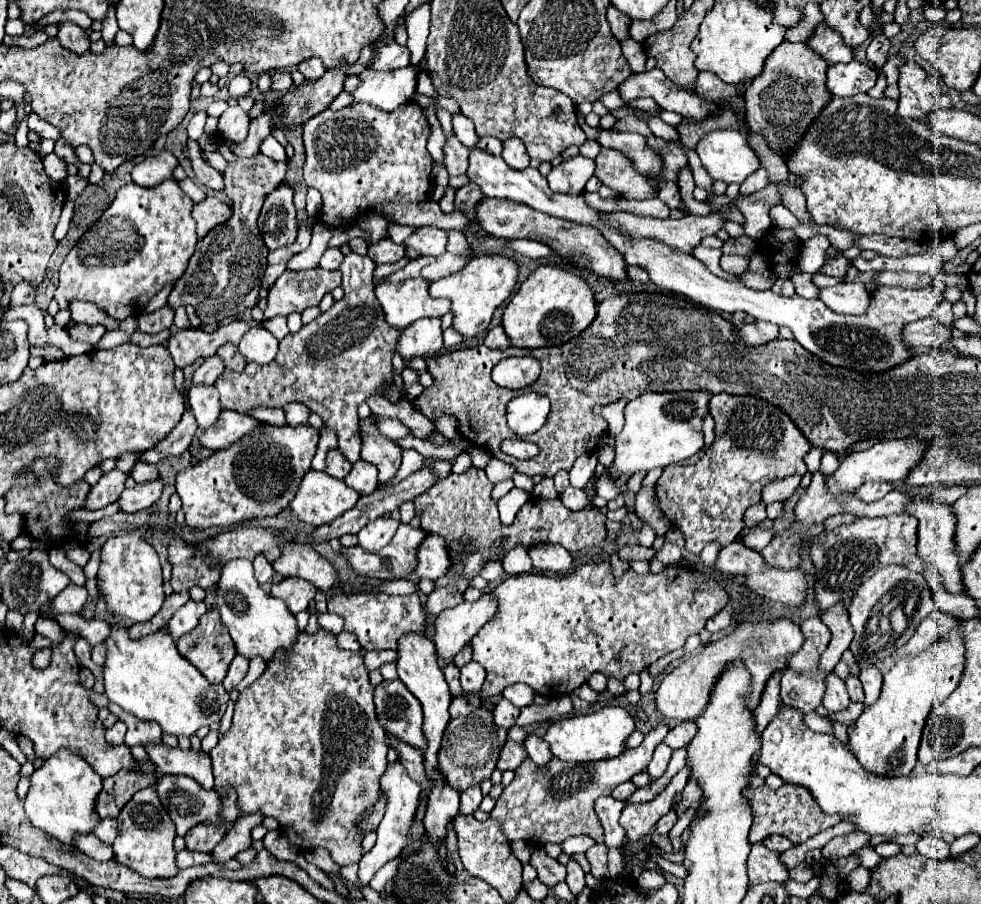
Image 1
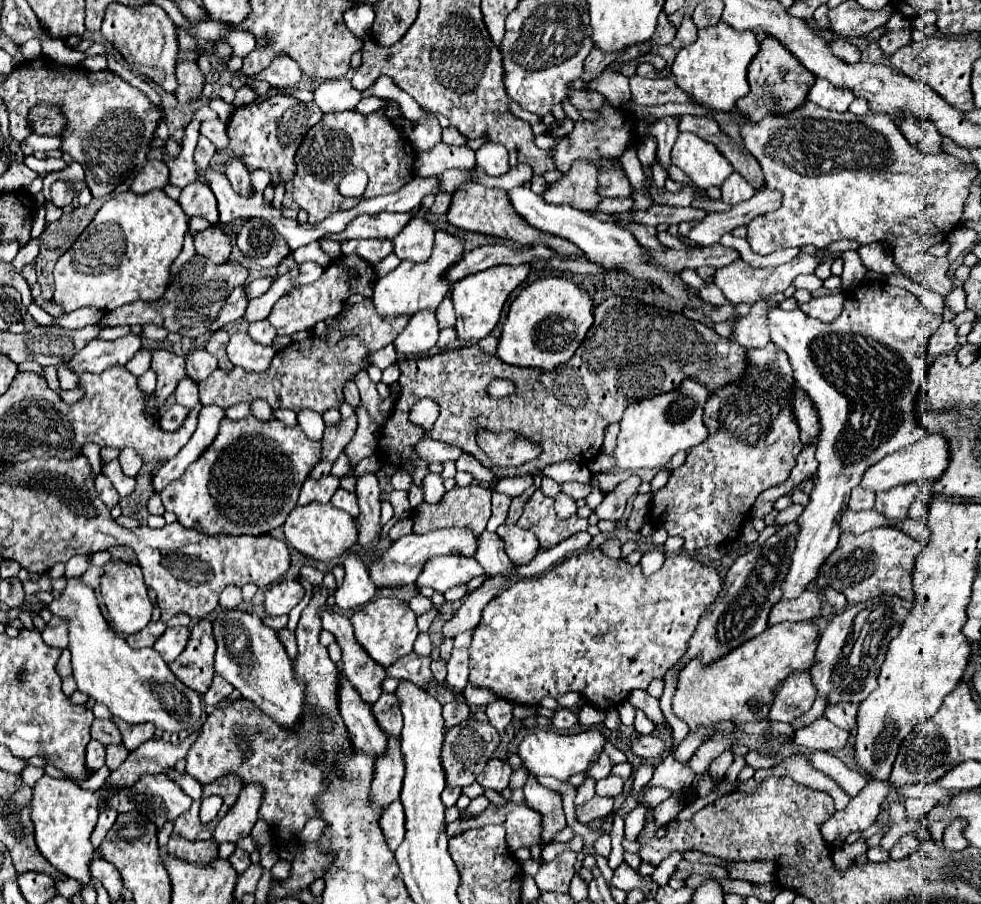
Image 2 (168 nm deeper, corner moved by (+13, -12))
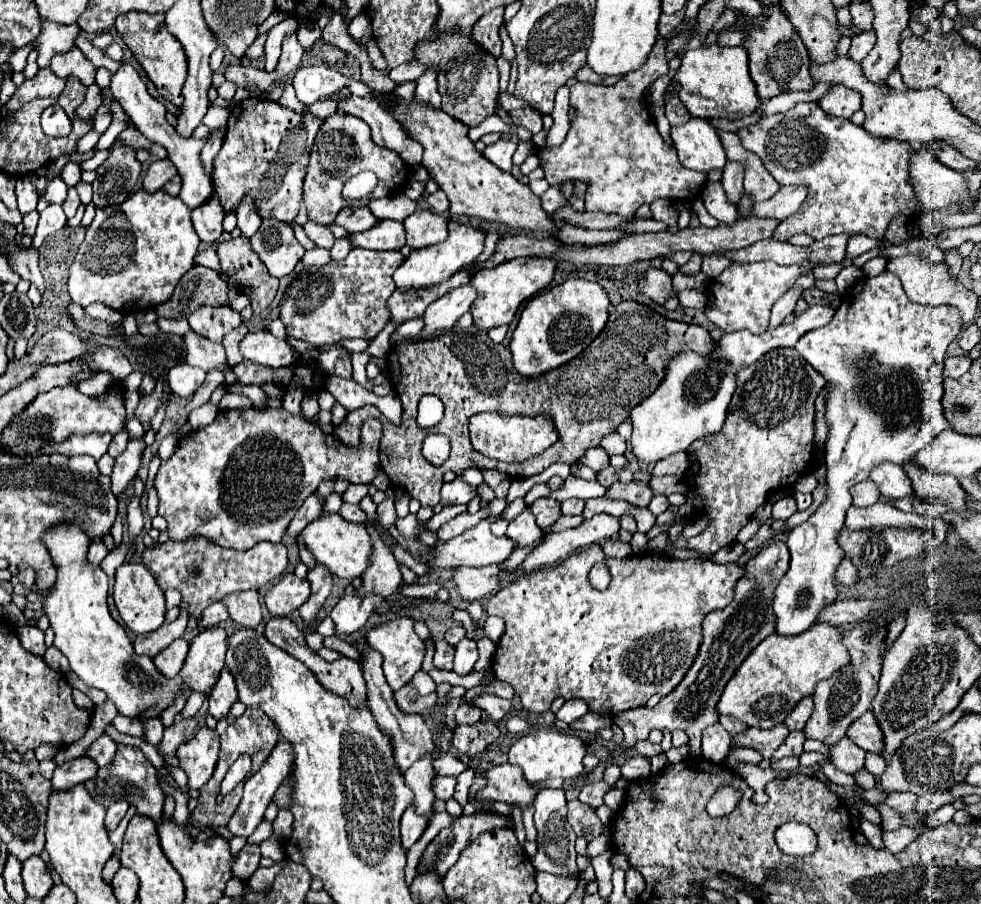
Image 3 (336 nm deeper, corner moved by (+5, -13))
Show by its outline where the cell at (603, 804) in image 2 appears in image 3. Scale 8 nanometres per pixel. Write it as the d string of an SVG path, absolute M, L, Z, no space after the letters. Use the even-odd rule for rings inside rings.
M571 800L567 804L569 808L569 814L567 814L567 820L571 824L571 828L575 830L577 836L583 836L587 842L597 838L601 832L603 832L603 824L601 820L597 818L595 814L595 808L591 806L585 806L583 802L579 800Z

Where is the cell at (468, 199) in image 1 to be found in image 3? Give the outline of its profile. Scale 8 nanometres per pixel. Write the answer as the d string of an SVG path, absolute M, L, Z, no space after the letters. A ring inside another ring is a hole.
M437 190L435 194L431 194L431 196L427 198L427 202L437 214L441 214L441 212L449 209L449 200L443 190Z

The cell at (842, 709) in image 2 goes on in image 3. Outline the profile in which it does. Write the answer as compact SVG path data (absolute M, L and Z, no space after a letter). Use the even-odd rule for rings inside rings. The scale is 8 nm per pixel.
M871 710L865 712L857 722L853 722L853 726L849 726L847 736L863 750L871 750L871 752L879 754L883 748L883 734L881 734L881 728L877 726Z

